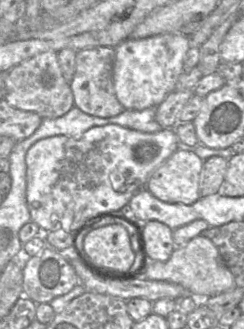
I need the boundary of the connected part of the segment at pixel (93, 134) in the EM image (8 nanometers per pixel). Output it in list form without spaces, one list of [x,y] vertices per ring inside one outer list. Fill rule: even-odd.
[[[108,124],[104,126],[94,126],[88,129],[79,139],[74,139],[65,135],[47,137],[34,143],[26,154],[26,179],[27,179],[27,207],[30,212],[31,221],[38,224],[43,231],[54,231],[63,229],[68,231],[79,226],[85,219],[102,213],[106,210],[120,211],[120,209],[128,204],[131,198],[146,183],[150,175],[157,169],[166,159],[168,159],[179,148],[179,139],[173,128],[163,128],[154,133],[144,133],[137,130],[129,129],[117,124]]]

